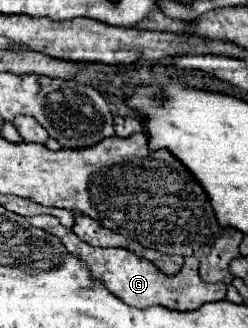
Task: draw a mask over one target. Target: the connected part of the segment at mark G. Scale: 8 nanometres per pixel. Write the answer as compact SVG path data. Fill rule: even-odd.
M63 225L47 229L47 233L59 237L65 243L65 247L69 249L69 253L73 257L79 257L87 265L91 277L101 281L113 295L123 299L127 305L133 305L139 309L145 309L151 305L161 305L161 307L167 307L171 311L193 311L205 303L225 299L225 291L227 291L225 283L203 283L197 277L199 261L195 257L185 259L181 273L177 273L173 277L165 277L165 275L157 273L157 269L153 269L153 265L149 261L139 259L135 253L131 253L127 249L91 247L85 241L81 241L71 229L65 229Z

